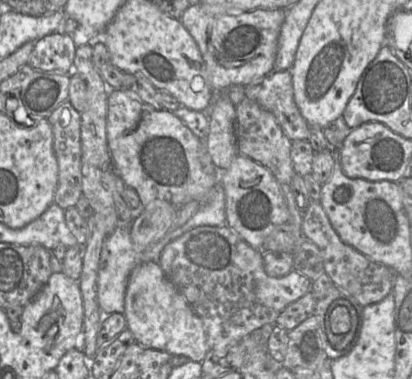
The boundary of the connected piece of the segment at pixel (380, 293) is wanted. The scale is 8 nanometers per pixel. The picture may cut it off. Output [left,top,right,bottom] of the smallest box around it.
[301,200,394,306]

